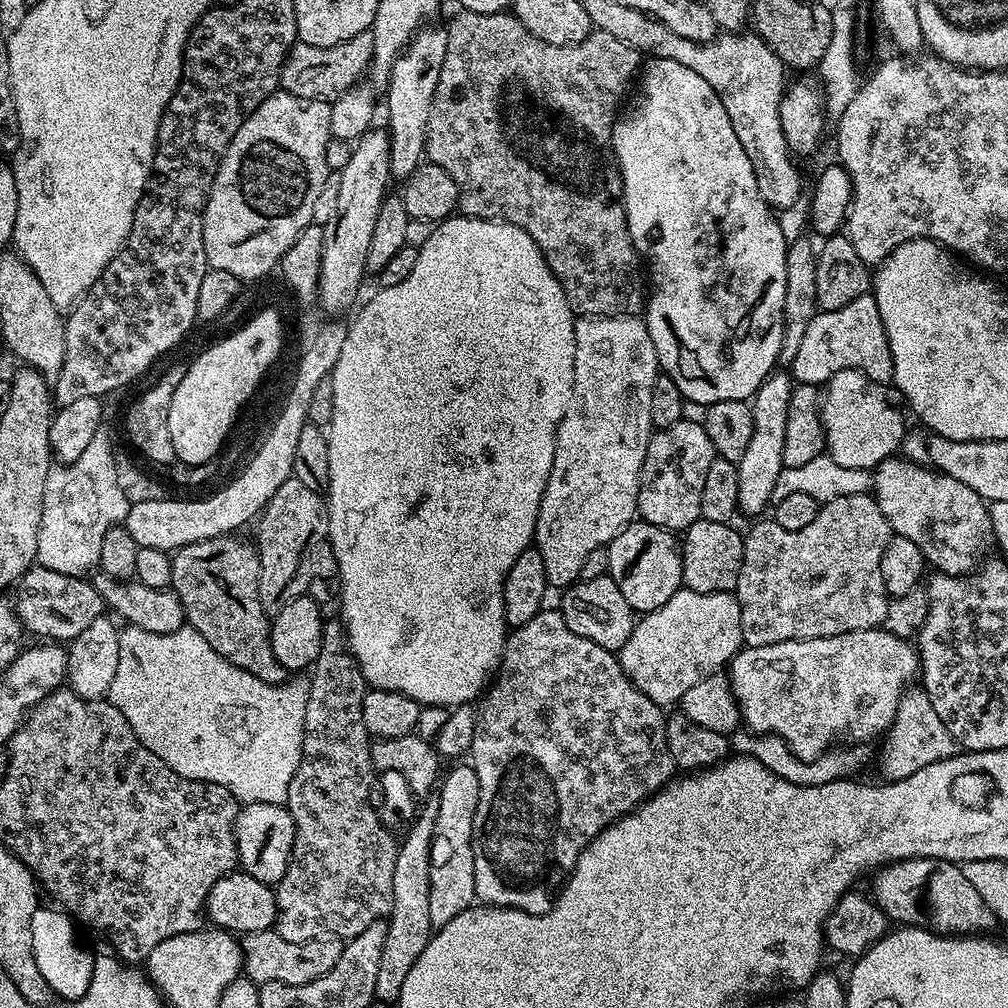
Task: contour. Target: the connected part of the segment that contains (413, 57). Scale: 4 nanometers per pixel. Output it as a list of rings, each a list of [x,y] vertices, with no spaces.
[[[425,26],[413,36],[411,42],[404,47],[400,57],[392,67],[392,77],[388,80],[386,95],[388,95],[388,124],[390,131],[390,166],[388,171],[391,179],[403,182],[414,174],[414,170],[425,159],[424,147],[426,146],[426,126],[430,126],[430,106],[434,102],[434,90],[438,90],[438,74],[442,70],[442,58],[446,58],[447,31],[443,27],[432,28]]]

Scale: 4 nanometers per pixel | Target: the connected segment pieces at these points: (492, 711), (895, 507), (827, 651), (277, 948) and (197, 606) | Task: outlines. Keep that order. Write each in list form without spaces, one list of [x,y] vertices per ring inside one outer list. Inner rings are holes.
[[[541,610],[537,616],[530,618],[530,622],[526,622],[526,626],[509,631],[504,642],[504,657],[500,660],[498,675],[491,681],[478,704],[474,742],[470,753],[470,763],[478,774],[480,787],[478,810],[474,814],[472,831],[476,900],[481,905],[494,908],[517,908],[529,912],[531,916],[540,916],[543,912],[550,911],[554,903],[554,893],[561,887],[562,877],[571,873],[582,850],[603,828],[610,827],[615,820],[643,804],[674,776],[672,755],[668,753],[666,742],[665,709],[646,698],[646,694],[642,694],[642,690],[638,690],[630,682],[613,653],[590,642],[590,638],[582,638],[582,634],[574,634],[574,630],[566,626],[558,610],[548,611]]]
[[[907,458],[883,460],[871,473],[871,478],[871,495],[878,510],[882,510],[889,529],[897,536],[910,538],[935,571],[944,572],[947,576],[967,576],[981,563],[980,539],[990,532],[990,508],[981,496],[970,490],[970,486],[958,482],[958,478],[950,478],[945,472],[935,471]]]
[[[883,627],[871,628],[870,630],[858,630],[850,634],[838,634],[830,638],[814,638],[813,640],[791,640],[790,642],[778,642],[770,646],[747,646],[741,647],[740,651],[730,661],[730,679],[732,693],[736,696],[736,703],[740,706],[740,715],[743,723],[753,733],[771,734],[782,738],[788,749],[802,761],[816,760],[833,747],[832,740],[839,736],[853,736],[856,740],[868,740],[871,736],[879,737],[887,733],[892,720],[896,716],[896,703],[904,695],[906,689],[917,679],[920,670],[920,657],[913,645],[907,639],[900,639],[893,633],[887,632]]]
[[[269,930],[251,933],[243,941],[242,947],[244,950],[242,972],[253,984],[262,986],[266,982],[278,982],[279,984],[298,986],[314,982],[325,976],[330,970],[334,970],[344,949],[344,944],[336,938],[307,940],[301,944],[295,944],[286,942],[286,938],[282,938],[274,930]]]
[[[235,535],[215,536],[212,540],[199,540],[176,549],[172,556],[171,591],[182,602],[182,610],[187,627],[198,630],[226,662],[254,674],[254,678],[262,678],[267,684],[283,685],[289,679],[288,669],[283,668],[272,653],[272,634],[270,617],[265,612],[258,598],[258,574],[260,573],[260,553],[251,543],[243,544],[235,540]]]

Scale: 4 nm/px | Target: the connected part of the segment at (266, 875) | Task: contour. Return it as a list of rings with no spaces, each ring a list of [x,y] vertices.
[[[244,804],[236,813],[236,859],[246,874],[258,882],[275,886],[280,883],[292,861],[296,827],[283,804]]]

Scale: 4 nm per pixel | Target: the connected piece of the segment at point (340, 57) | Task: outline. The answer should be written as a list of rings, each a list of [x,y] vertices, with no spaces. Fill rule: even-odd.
[[[370,30],[354,34],[354,38],[344,40],[338,46],[323,48],[297,42],[288,49],[288,57],[280,71],[280,88],[307,100],[331,102],[343,96],[349,88],[355,88],[361,83],[371,65],[373,54],[374,34]]]

